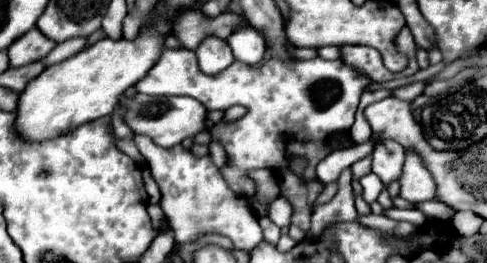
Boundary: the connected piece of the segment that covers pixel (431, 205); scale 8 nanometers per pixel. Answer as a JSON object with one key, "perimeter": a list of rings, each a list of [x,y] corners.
{"perimeter":[[[433,199],[433,201],[423,201],[423,203],[415,203],[415,209],[429,213],[431,217],[451,217],[451,211],[445,203]]]}

